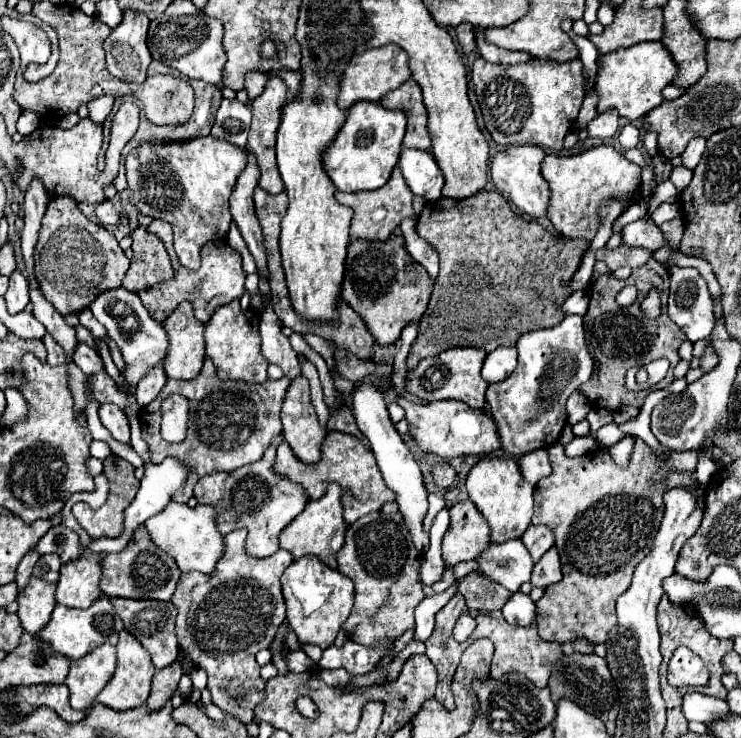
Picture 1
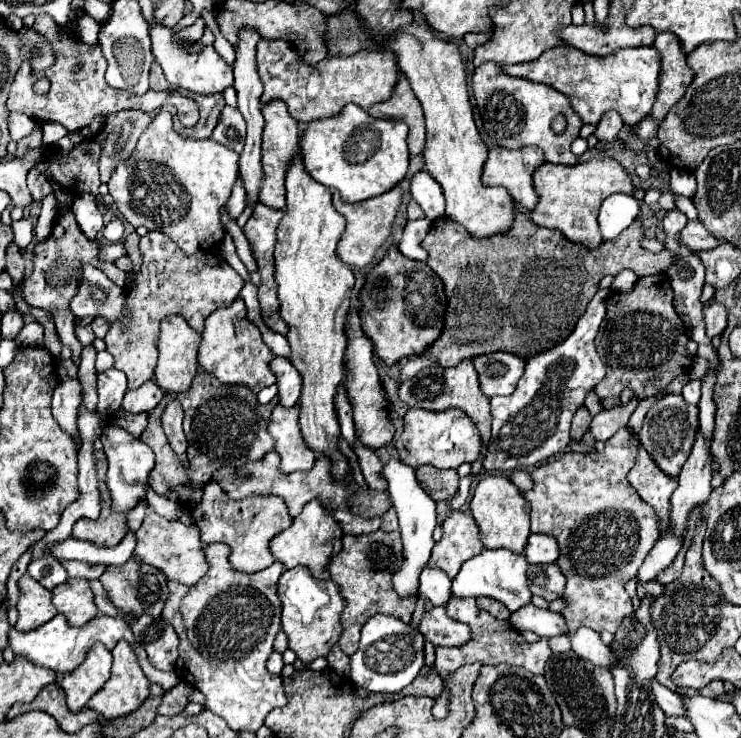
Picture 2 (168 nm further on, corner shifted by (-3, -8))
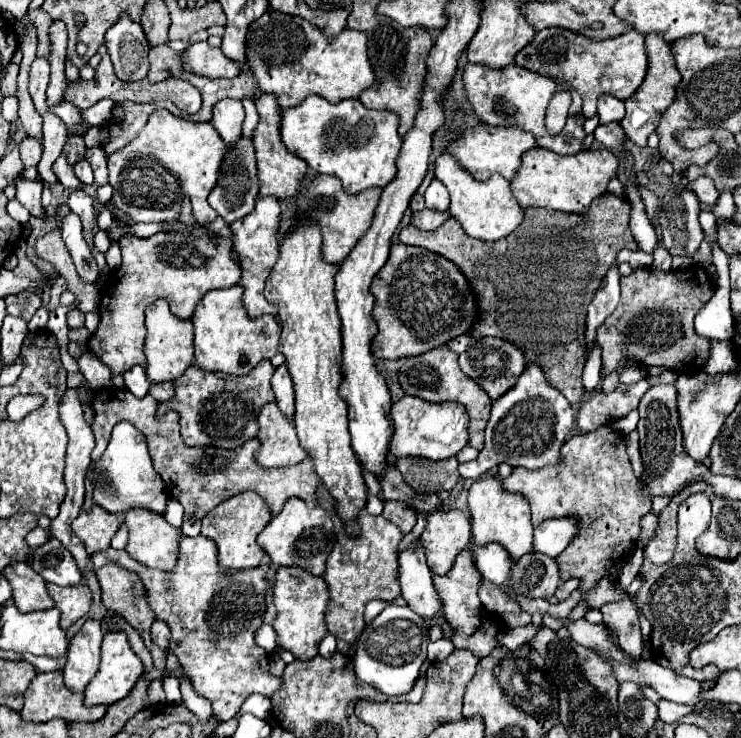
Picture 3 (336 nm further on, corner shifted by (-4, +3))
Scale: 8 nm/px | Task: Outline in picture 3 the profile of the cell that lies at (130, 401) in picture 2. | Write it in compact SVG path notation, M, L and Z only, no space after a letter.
M162 382L162 384L152 384L150 396L154 396L158 402L166 402L174 396L174 384L172 382Z

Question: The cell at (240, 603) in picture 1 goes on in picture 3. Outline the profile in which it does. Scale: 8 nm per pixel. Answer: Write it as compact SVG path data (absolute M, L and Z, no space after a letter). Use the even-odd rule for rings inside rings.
M184 536L180 540L178 562L170 572L150 570L132 560L126 550L108 548L92 556L94 570L110 562L140 576L156 620L166 622L172 632L168 652L180 660L194 692L212 702L212 716L230 720L240 712L240 706L250 694L258 692L270 698L280 688L282 680L268 674L268 654L254 644L254 634L262 624L266 594L270 590L266 582L268 566L256 566L244 572L220 572L216 544L206 536ZM186 590L190 590L190 606L184 598Z

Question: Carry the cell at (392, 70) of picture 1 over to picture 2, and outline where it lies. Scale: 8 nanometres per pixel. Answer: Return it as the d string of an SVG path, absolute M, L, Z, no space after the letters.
M261 39L257 43L257 67L265 85L261 103L269 103L271 99L285 101L289 115L299 123L329 119L331 115L341 113L341 109L349 103L355 103L367 111L371 105L389 99L401 77L397 57L391 51L361 51L361 55L325 57L317 65L307 65L289 43L279 39Z

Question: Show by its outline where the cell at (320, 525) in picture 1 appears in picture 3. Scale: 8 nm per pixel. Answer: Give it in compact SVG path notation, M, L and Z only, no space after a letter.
M286 500L280 514L272 516L270 524L258 534L258 544L278 566L300 566L312 576L324 574L324 564L334 548L334 524L332 518L320 506L308 506L304 500Z

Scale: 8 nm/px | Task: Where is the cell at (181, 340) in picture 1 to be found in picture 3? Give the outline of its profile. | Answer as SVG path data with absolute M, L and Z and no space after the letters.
M156 300L146 308L146 342L144 342L144 354L146 354L146 376L158 384L158 382L170 382L182 376L182 372L192 366L194 362L194 346L192 346L192 322L176 318L166 300Z

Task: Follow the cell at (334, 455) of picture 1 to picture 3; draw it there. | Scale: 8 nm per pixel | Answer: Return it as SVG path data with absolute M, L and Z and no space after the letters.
M104 388L94 392L92 400L92 410L94 410L94 422L92 430L96 436L96 446L91 453L92 460L100 459L102 452L106 450L111 436L113 426L120 421L134 424L148 440L148 452L154 464L154 470L162 476L166 482L168 492L184 506L184 520L190 518L202 518L210 508L216 508L220 502L228 500L234 494L252 490L258 492L272 516L282 510L282 504L288 498L300 498L308 504L314 504L314 492L318 482L318 476L312 468L312 460L306 458L300 464L288 466L288 468L262 468L254 460L254 452L258 450L258 440L250 438L246 444L234 448L234 450L224 450L224 448L190 448L182 442L180 436L180 426L178 426L178 412L168 410L162 418L158 416L158 402L148 394L144 398L134 398L126 390L118 388Z

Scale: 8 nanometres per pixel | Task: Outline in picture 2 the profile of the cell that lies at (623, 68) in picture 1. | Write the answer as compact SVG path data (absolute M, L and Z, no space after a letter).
M553 47L545 51L537 61L499 65L501 71L515 77L525 77L535 83L545 83L557 91L569 95L571 107L583 119L583 123L597 125L609 109L615 109L627 125L637 125L653 107L657 99L659 73L661 73L661 55L655 47L639 49L621 49L607 57L587 55L579 49Z

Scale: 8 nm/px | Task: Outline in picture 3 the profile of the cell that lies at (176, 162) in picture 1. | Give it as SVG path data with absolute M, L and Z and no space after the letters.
M156 110L148 124L140 130L140 134L128 142L124 148L116 150L108 158L108 184L114 188L112 202L116 206L118 216L132 216L134 222L166 222L174 220L180 214L182 200L188 196L192 202L194 218L196 222L212 222L218 214L210 208L206 202L210 190L214 188L214 182L218 180L218 170L222 164L222 158L226 154L226 144L220 140L218 132L210 122L190 122L184 118L178 118L170 114L168 110Z

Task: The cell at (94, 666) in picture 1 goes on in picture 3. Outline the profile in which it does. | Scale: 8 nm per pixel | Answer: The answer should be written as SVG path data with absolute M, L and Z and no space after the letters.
M86 620L68 646L68 662L64 666L64 682L72 692L84 692L100 664L102 628L98 620Z

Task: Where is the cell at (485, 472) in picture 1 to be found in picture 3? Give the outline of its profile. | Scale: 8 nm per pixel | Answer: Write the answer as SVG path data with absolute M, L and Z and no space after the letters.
M482 478L478 480L468 494L468 506L470 506L470 514L472 514L472 538L476 546L486 546L486 544L500 544L504 546L504 550L508 552L508 556L516 562L520 556L530 554L532 548L532 522L530 522L530 506L526 502L526 498L518 496L518 494L510 494L502 488L498 478Z

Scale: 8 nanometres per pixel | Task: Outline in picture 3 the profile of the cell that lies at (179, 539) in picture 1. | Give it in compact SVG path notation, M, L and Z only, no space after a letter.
M134 508L124 514L124 524L128 526L126 552L130 554L130 558L148 568L166 572L176 566L178 542L182 534L180 530L170 526L164 516Z

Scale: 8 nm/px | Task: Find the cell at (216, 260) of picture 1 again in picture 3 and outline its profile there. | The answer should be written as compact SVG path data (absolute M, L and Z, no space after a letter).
M162 232L150 238L132 238L122 236L118 240L122 250L122 264L118 270L110 274L110 282L106 282L100 290L100 324L98 330L88 340L88 352L94 354L100 362L104 362L112 374L124 374L132 366L144 366L146 356L142 352L145 342L145 310L154 300L164 298L170 302L170 310L178 318L190 318L198 300L216 288L230 288L240 280L240 264L232 258L232 240L230 238L208 238L208 236L192 236L182 232Z

